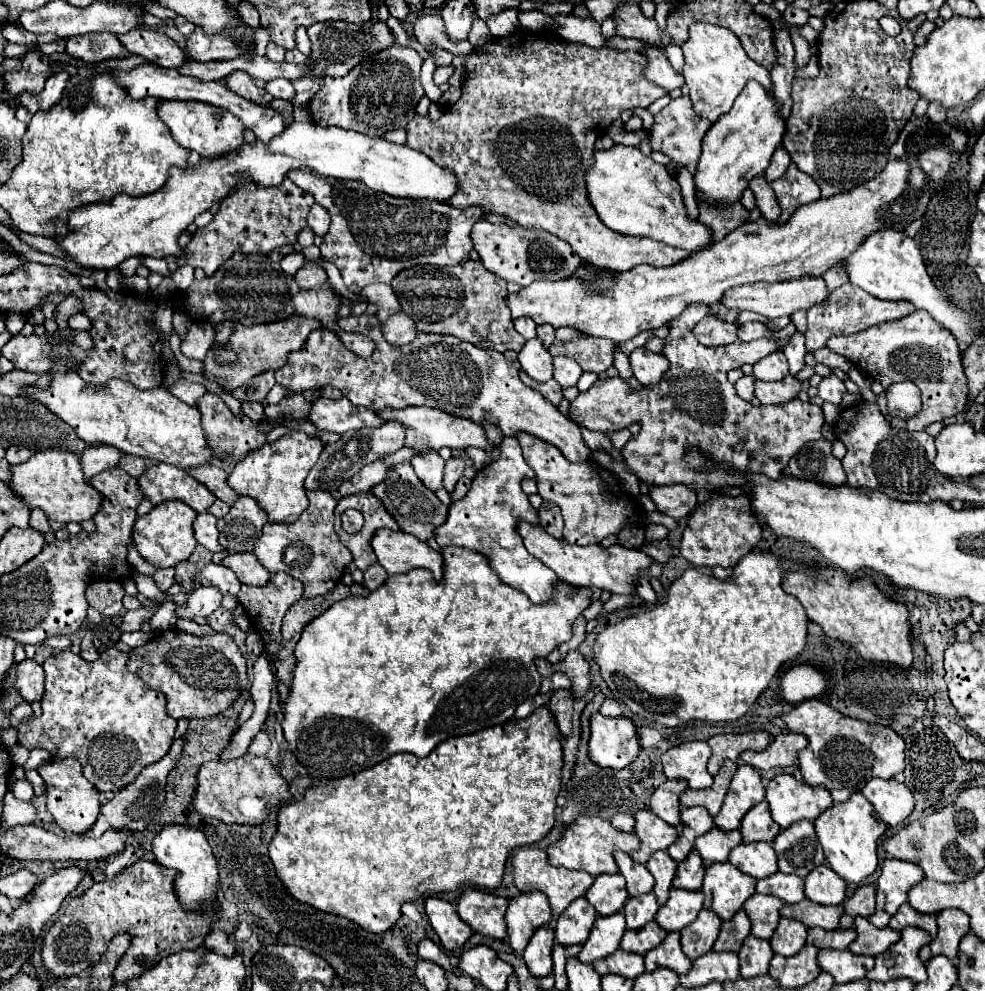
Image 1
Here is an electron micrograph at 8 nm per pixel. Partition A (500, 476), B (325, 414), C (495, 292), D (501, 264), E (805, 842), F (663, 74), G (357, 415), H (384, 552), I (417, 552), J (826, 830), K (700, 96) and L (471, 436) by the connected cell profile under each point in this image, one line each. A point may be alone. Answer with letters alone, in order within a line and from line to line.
A
B G
C
D
E
F
H I
J
K
L

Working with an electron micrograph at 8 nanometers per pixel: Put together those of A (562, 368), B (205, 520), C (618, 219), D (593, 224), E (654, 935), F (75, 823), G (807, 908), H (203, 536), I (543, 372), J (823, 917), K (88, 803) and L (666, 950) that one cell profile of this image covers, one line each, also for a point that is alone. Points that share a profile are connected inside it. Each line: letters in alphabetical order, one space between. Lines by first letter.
A
B H
C
D
E
F K
G J
I
L

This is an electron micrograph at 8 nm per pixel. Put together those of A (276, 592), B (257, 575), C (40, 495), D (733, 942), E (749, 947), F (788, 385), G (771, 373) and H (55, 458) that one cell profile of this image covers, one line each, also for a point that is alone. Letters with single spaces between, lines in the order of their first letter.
A
B
C H
D
E
F
G

